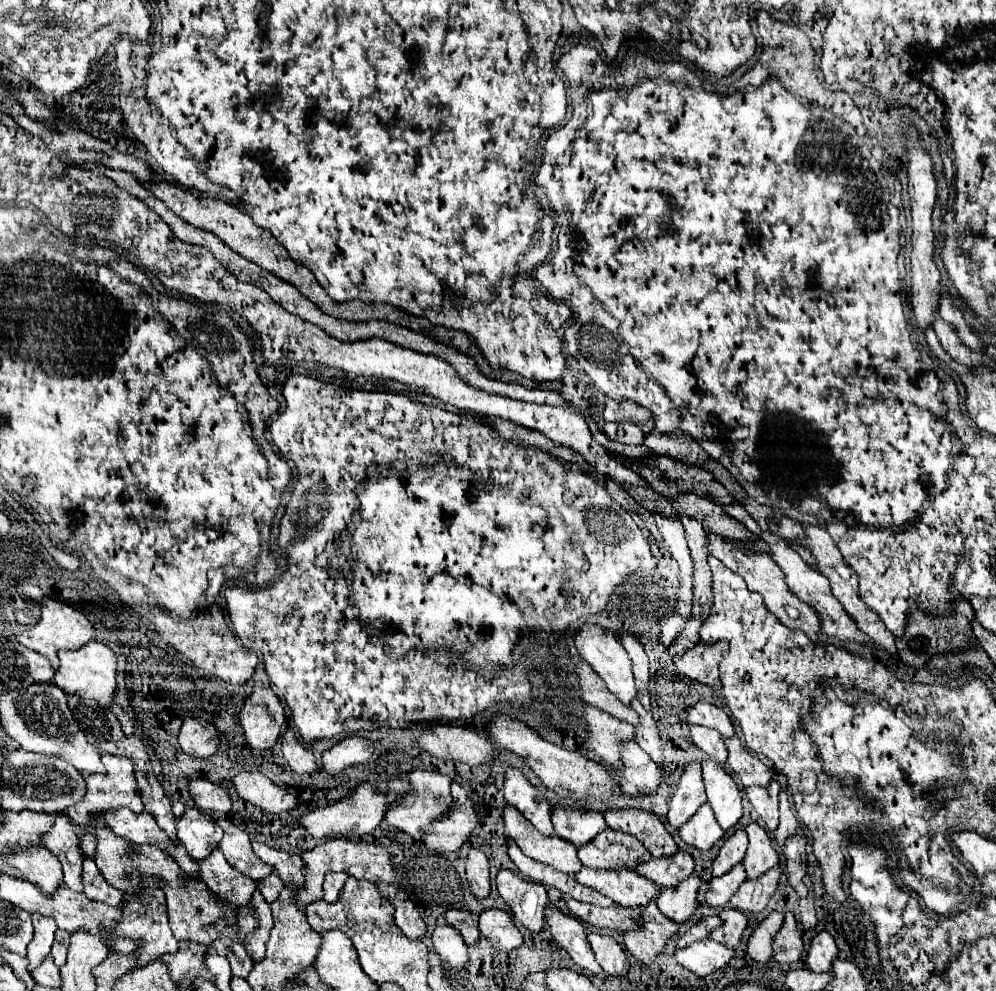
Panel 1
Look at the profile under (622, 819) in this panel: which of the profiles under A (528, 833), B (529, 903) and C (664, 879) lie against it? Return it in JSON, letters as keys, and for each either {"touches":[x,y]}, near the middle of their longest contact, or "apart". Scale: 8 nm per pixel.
{"A":"apart","B":"apart","C":{"touches":[665,855]}}

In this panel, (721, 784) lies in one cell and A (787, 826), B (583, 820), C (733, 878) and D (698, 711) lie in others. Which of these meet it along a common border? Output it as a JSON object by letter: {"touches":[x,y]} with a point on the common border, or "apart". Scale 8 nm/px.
{"A":"apart","B":"apart","C":"apart","D":"apart"}

